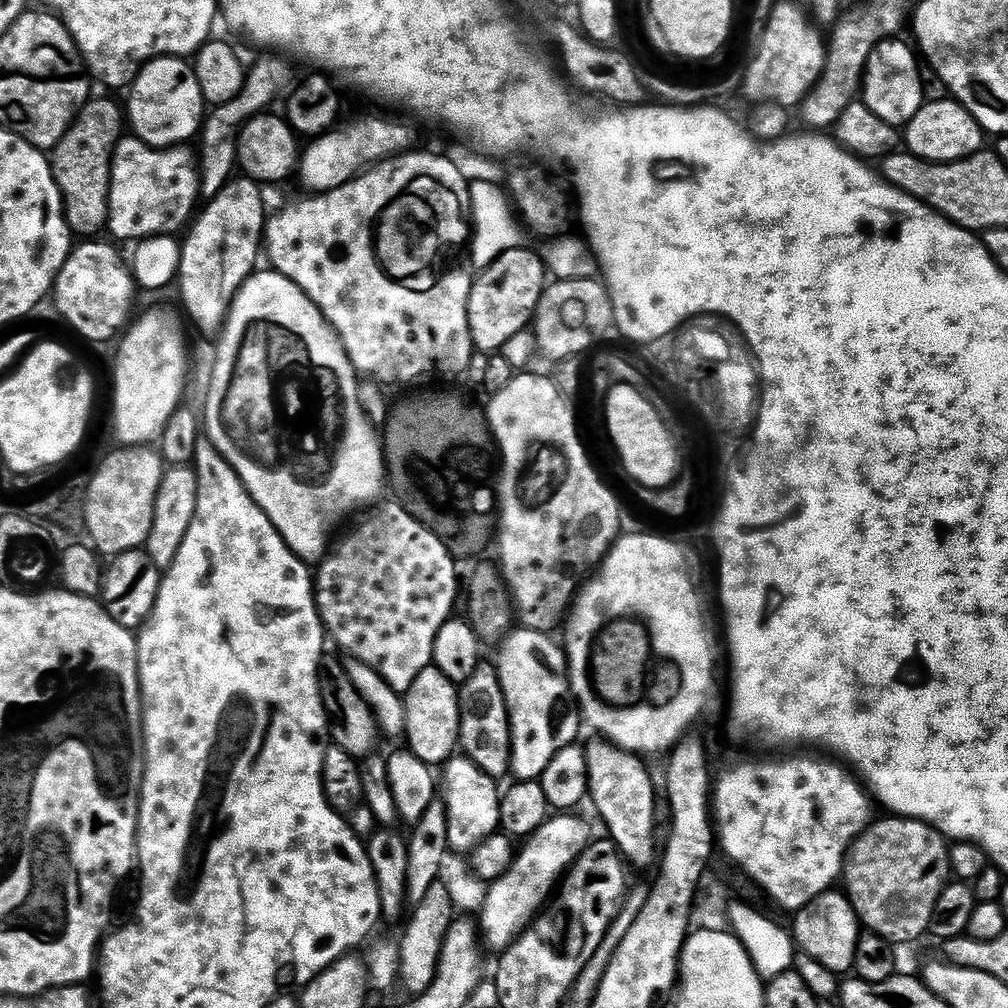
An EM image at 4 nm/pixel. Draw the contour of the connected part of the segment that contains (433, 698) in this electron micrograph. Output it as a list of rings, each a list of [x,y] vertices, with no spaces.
[[[430,666],[415,679],[415,684],[406,693],[404,701],[407,720],[405,737],[409,742],[409,751],[429,767],[445,765],[459,747],[461,710],[456,685],[436,667]]]

